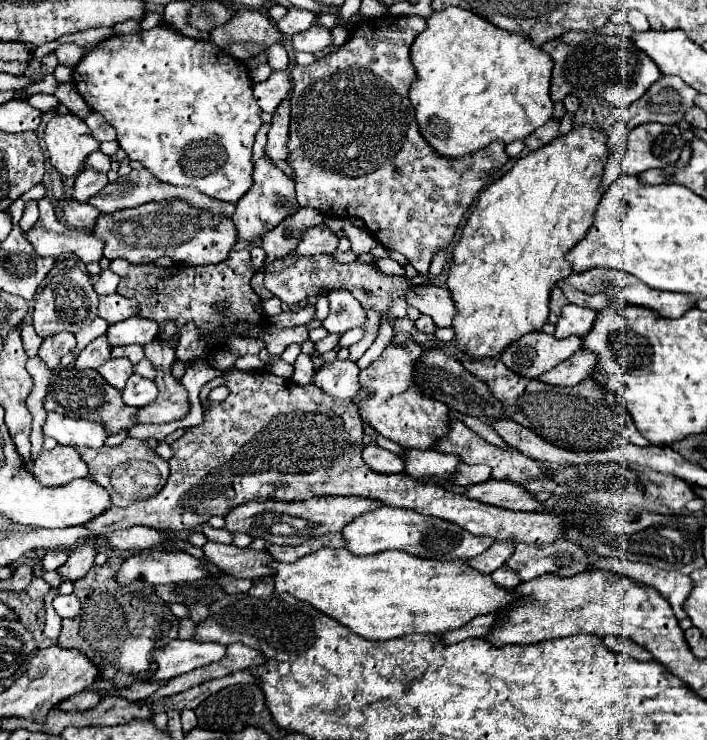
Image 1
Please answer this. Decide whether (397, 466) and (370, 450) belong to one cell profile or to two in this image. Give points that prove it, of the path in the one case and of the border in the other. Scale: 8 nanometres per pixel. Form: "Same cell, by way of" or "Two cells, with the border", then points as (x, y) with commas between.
Same cell, by way of (370, 461)

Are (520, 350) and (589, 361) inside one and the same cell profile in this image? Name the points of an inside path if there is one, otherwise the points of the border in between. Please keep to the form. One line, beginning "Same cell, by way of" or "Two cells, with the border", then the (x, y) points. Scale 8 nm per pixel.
Two cells, with the border (538, 380), (543, 373), (551, 371), (553, 367), (562, 363), (565, 359), (570, 359), (571, 355), (574, 355), (582, 348)

